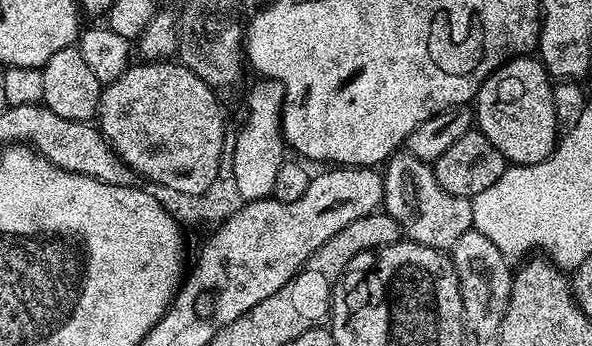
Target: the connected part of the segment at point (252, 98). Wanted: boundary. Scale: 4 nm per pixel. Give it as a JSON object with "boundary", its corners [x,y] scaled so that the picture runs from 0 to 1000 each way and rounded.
{"boundary":[[[458,220],[432,225],[417,275],[417,344],[397,402],[390,506],[414,581],[453,572],[466,532],[468,497],[483,462],[478,396],[480,240]]]}

